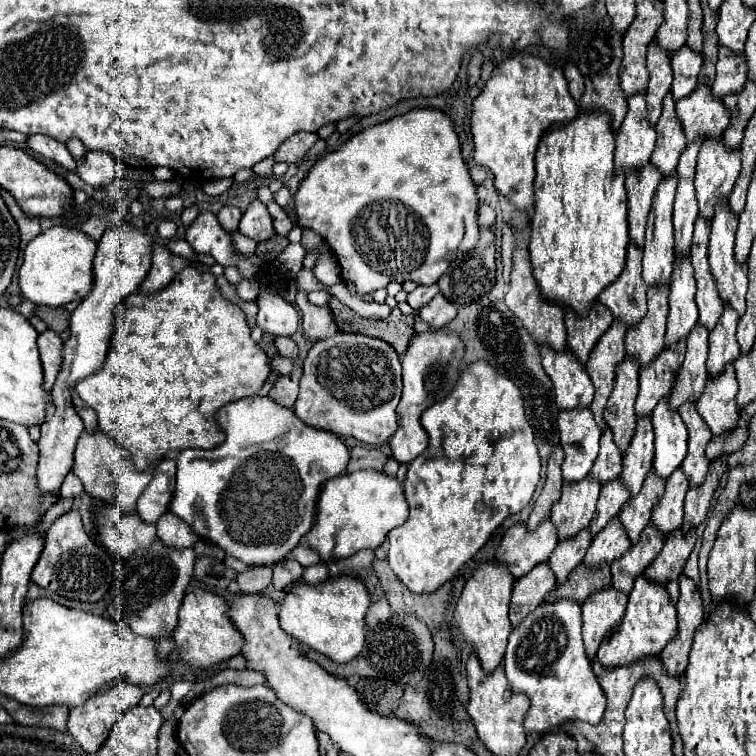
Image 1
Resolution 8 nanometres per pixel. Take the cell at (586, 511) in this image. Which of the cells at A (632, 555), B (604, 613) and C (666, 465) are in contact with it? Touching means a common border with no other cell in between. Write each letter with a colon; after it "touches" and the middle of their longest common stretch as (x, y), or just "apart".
A: apart
B: apart
C: apart

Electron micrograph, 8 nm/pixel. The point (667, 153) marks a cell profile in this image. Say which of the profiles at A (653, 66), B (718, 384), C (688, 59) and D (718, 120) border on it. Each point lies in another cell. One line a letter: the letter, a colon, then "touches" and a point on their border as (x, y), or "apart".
A: touches (661, 108)
B: apart
C: touches (672, 98)
D: touches (680, 124)

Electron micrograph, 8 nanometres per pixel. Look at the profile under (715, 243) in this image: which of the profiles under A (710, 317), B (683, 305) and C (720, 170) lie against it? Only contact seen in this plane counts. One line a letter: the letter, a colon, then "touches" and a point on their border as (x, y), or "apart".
A: touches (709, 266)
B: apart
C: touches (716, 207)

